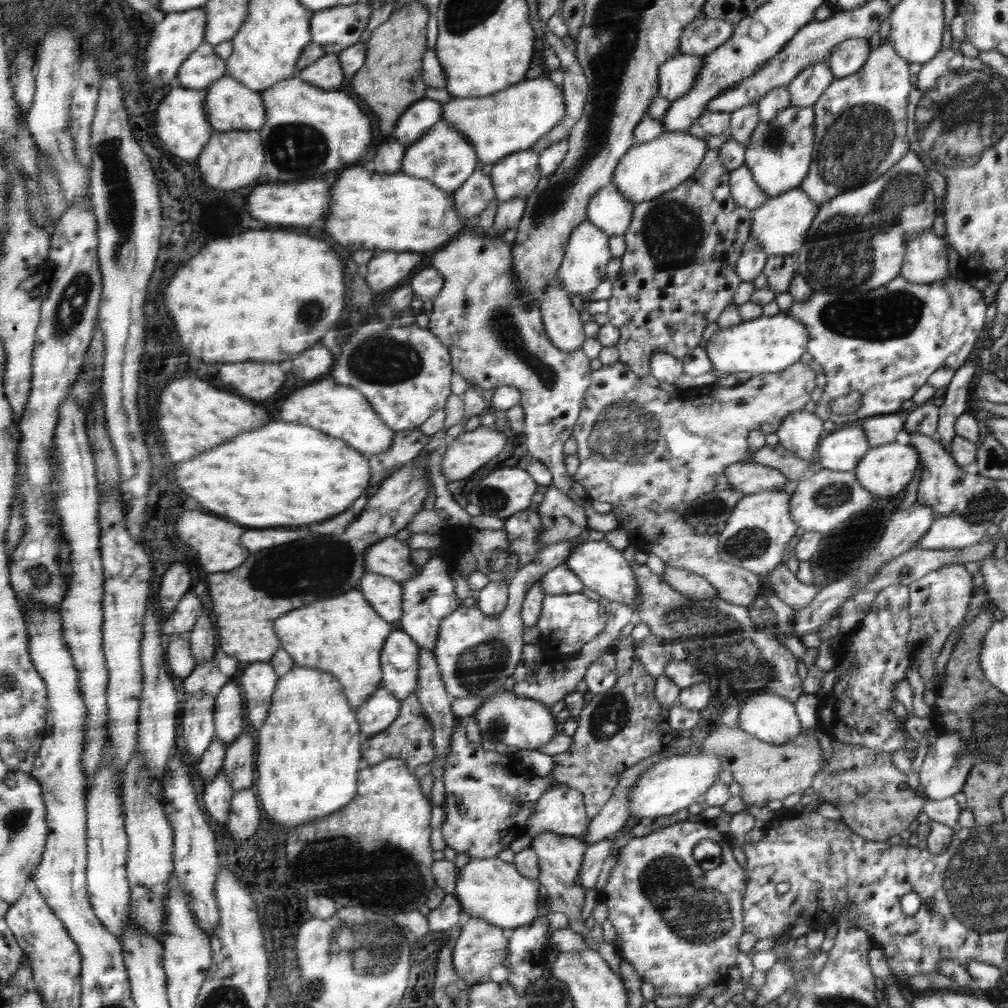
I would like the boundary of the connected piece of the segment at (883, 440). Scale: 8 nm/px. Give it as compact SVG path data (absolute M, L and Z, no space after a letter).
M897 413L868 417L862 423L872 448L894 442L905 425L904 418L900 419Z

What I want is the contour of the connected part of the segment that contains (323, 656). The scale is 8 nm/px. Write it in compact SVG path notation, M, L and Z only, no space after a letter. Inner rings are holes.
M358 588L334 595L334 598L318 600L310 606L291 610L278 617L273 627L280 638L281 648L288 652L296 665L329 672L341 682L350 706L360 708L376 690L382 687L381 650L384 641L395 629L395 625L383 619Z

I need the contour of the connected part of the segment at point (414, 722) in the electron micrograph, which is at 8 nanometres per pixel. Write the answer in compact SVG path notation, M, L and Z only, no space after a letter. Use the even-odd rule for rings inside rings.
M416 694L400 701L400 712L394 722L382 730L379 734L364 740L361 745L362 759L368 767L376 766L380 762L392 758L400 758L406 761L410 771L416 773L418 766L433 763L435 744L433 743L433 726L429 717L425 714L425 708L421 706Z

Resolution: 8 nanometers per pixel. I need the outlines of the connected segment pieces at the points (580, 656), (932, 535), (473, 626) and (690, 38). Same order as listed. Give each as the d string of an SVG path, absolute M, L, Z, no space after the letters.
M610 601L608 604L609 618L608 625L600 636L594 638L593 641L587 642L582 646L580 652L576 653L572 658L564 658L560 663L542 663L542 665L530 678L516 681L512 688L512 694L520 696L520 698L530 698L540 702L546 708L552 708L560 700L564 699L567 694L581 689L582 680L588 667L594 660L600 658L604 653L612 651L614 644L626 632L625 626L631 622L633 608L629 604L617 603Z
M950 513L936 517L914 547L922 550L964 548L983 542L986 538L986 527L972 524L958 513Z
M586 530L572 540L564 540L556 544L544 546L532 563L517 569L508 582L506 608L498 616L486 616L476 605L461 605L452 614L441 620L433 655L437 660L441 679L444 681L447 694L451 698L487 697L496 693L506 682L522 654L522 632L524 619L521 617L522 600L525 600L531 587L541 580L545 574L556 566L564 564L574 545L585 541Z
M698 16L681 33L681 45L677 52L696 56L712 53L714 49L724 45L734 32L736 32L736 24L720 18Z

